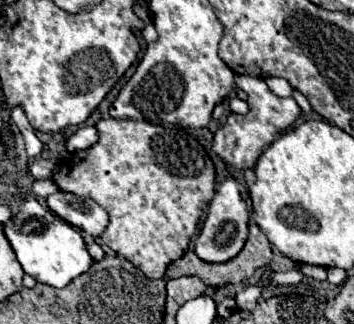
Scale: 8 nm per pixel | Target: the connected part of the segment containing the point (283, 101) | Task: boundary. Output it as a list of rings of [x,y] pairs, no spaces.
[[[236,74],[234,78],[236,86],[242,88],[248,94],[248,114],[238,116],[238,114],[230,114],[226,124],[216,130],[214,140],[212,140],[212,152],[216,156],[220,156],[228,166],[238,168],[238,170],[246,170],[246,168],[254,168],[260,152],[282,132],[286,130],[290,124],[296,122],[296,118],[302,114],[302,110],[298,108],[296,100],[292,96],[288,98],[280,98],[276,94],[272,94],[266,86],[266,82],[262,78],[252,78],[252,76],[240,76]]]

